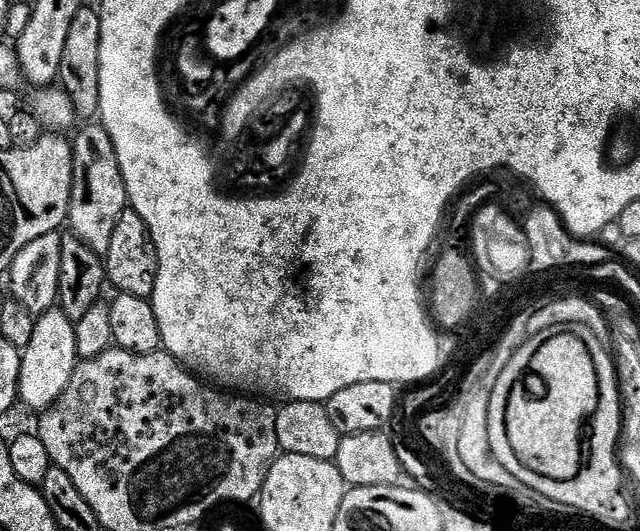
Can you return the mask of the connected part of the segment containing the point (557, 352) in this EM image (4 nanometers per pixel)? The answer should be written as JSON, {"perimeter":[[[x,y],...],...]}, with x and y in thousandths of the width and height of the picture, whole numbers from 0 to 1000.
{"perimeter":[[[856,612],[842,623],[844,629],[831,627],[805,663],[811,678],[817,678],[817,685],[811,689],[805,716],[792,734],[789,753],[792,770],[786,776],[789,831],[802,844],[802,863],[811,870],[817,885],[861,911],[864,908],[889,911],[900,906],[908,889],[927,874],[927,836],[920,836],[920,814],[930,814],[930,791],[939,761],[936,742],[942,742],[942,731],[936,719],[927,655],[920,655],[920,644],[914,637],[914,618]]]}

